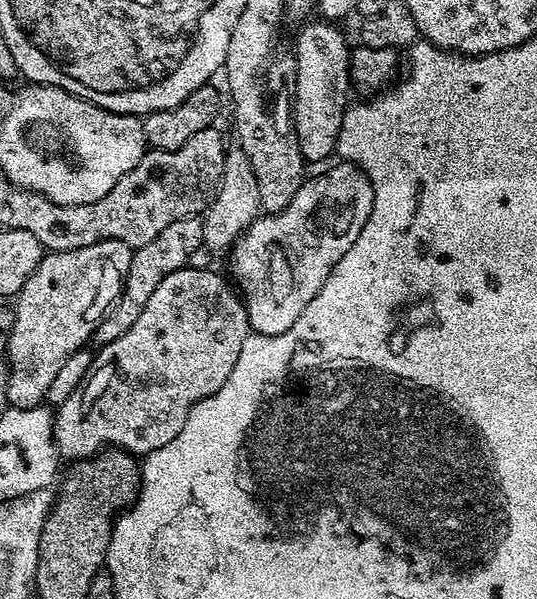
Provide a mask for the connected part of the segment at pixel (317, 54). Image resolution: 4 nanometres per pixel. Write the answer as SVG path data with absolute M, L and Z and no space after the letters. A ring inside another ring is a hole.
M323 18L313 19L299 29L296 36L296 100L291 101L292 124L296 128L298 146L302 150L305 161L324 160L336 151L338 134L342 130L344 111L350 106L348 88L350 89L349 55L350 45L344 41L344 36L339 32L335 23Z

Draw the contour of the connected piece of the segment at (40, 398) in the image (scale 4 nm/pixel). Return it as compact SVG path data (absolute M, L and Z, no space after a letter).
M103 240L94 242L94 246L82 246L78 250L48 252L40 259L34 274L26 278L22 290L14 300L14 330L10 330L6 353L9 370L8 403L11 407L39 408L45 403L50 382L57 377L58 370L77 355L75 352L84 343L93 339L95 329L120 299L132 254L133 248L126 242Z

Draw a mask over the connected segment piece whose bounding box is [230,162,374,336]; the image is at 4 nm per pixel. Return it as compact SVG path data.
M347 162L337 163L332 176L340 180L336 188L340 192L364 191L364 196L332 196L332 184L324 176L316 176L305 183L302 194L295 196L290 206L283 208L281 212L261 214L253 220L252 224L243 234L236 239L236 243L230 249L232 256L232 276L235 287L242 297L248 311L248 327L258 336L277 336L294 322L314 302L318 290L326 286L326 278L338 266L338 258L358 242L358 234L362 234L362 226L366 226L366 218L370 218L370 210L374 206L374 190L368 177L354 164Z

